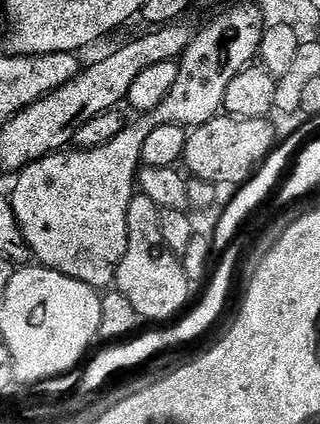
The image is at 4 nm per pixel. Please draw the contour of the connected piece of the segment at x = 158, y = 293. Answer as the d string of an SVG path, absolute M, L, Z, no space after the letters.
M140 193L134 194L131 205L127 205L127 253L123 253L123 261L119 261L115 287L127 297L127 301L131 301L131 305L135 305L135 313L142 320L172 320L180 316L186 310L185 302L191 288L182 260L171 253L167 241L163 241L161 212L161 207L155 205L151 197Z

